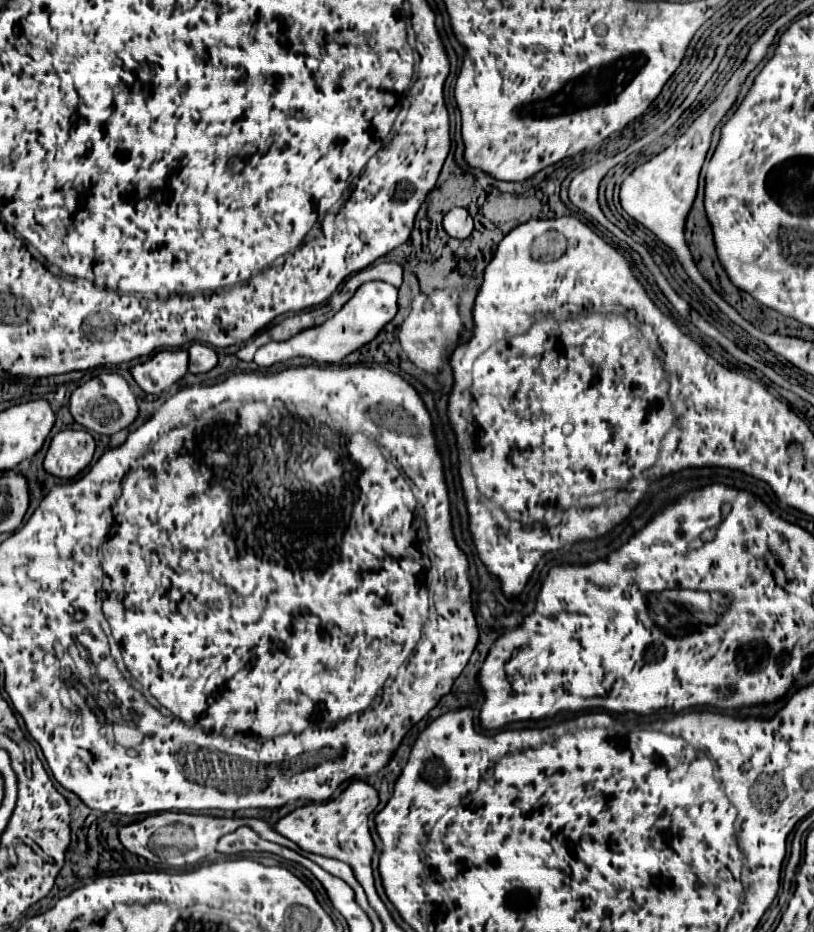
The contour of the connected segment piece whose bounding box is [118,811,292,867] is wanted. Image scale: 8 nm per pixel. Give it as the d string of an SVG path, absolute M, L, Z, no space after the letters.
M164 811L148 815L140 821L128 823L118 831L120 843L134 855L140 855L152 863L162 863L170 867L182 867L202 861L204 857L212 855L216 851L216 843L222 835L236 831L238 827L250 827L254 829L262 839L290 847L292 841L282 837L280 833L274 833L274 829L264 819L240 819L240 817L214 817L214 815L194 815L194 813L176 813L176 811Z

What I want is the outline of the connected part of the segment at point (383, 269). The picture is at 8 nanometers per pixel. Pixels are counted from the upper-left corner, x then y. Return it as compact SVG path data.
M374 263L356 275L350 277L350 281L356 281L354 289L358 289L366 281L384 281L394 287L402 285L402 267L398 263Z

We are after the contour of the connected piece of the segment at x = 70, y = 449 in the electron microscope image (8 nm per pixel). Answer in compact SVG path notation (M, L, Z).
M60 431L52 437L44 457L44 471L60 479L72 479L86 469L94 455L94 439L88 431Z

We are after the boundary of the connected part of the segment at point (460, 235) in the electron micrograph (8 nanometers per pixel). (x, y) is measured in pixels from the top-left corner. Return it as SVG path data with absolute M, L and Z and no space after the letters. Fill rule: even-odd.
M454 207L444 215L444 229L454 239L466 239L472 233L472 217L466 209Z

